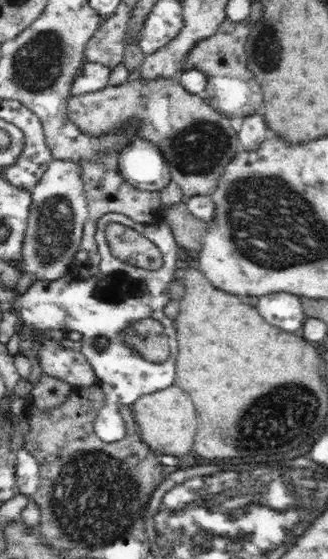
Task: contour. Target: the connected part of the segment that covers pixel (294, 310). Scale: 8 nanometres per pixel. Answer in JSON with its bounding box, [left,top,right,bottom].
[258,292,307,333]

